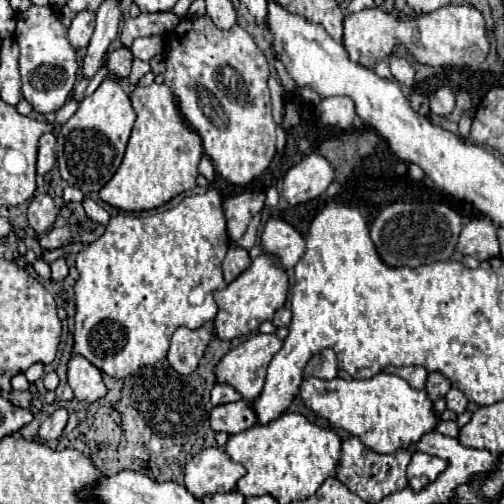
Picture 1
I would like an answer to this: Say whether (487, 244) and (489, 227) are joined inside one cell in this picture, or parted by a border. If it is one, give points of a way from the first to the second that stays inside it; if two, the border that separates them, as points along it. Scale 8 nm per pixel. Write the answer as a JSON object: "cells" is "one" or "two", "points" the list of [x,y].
{"cells":"one","points":[[490,236]]}

